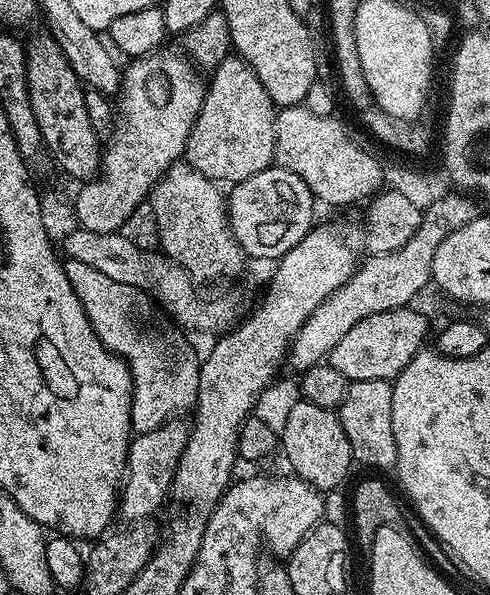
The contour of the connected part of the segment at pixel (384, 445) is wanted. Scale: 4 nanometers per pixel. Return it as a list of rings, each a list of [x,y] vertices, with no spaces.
[[[360,380],[349,383],[336,413],[359,467],[371,466],[374,472],[393,471],[397,467],[396,436],[392,436],[392,385],[389,381]]]

